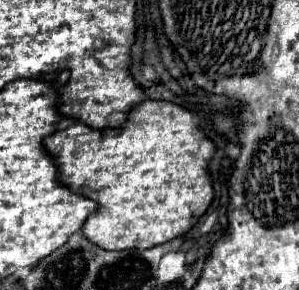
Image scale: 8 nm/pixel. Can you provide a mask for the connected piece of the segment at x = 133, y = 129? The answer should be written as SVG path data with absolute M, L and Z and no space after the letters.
M139 102L129 110L125 126L111 130L91 130L79 122L71 124L69 128L47 136L43 148L55 160L59 182L63 182L71 192L97 202L97 212L89 214L81 230L89 242L103 250L153 248L173 240L175 236L189 232L213 200L207 166L215 152L215 144L203 136L195 112L171 102Z

